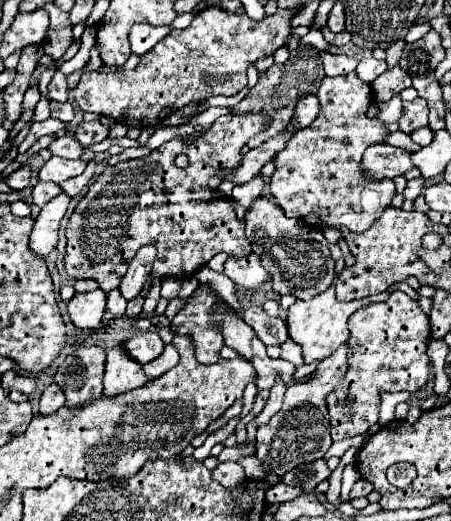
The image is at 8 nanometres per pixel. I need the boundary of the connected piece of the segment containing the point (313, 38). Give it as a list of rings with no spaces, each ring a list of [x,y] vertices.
[[[313,27],[309,29],[309,33],[307,33],[301,41],[306,45],[313,45],[320,51],[328,51],[329,49],[329,43],[327,43],[323,35],[321,35],[321,31],[319,31],[319,29],[313,29]]]

